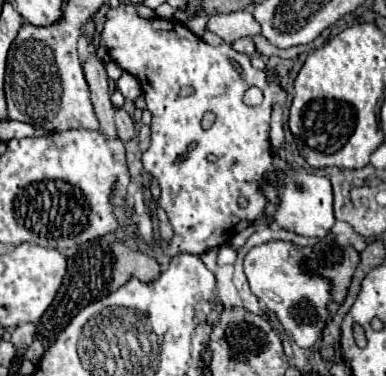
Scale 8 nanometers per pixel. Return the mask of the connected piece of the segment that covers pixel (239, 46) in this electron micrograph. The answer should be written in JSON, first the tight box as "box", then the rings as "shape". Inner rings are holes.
{"box":[232,37,256,55],"shape":[[[242,37],[242,39],[234,41],[232,49],[238,51],[238,53],[246,53],[246,55],[254,55],[254,51],[256,51],[256,47],[254,47],[254,43],[252,43],[250,37]]]}

